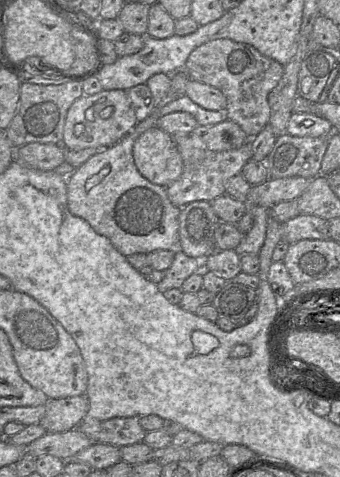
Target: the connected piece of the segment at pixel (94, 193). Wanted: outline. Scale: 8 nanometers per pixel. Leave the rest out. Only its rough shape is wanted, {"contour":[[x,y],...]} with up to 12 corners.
{"contour":[[189,76],[67,177],[69,211],[124,256],[179,247],[180,208],[133,145]]}

